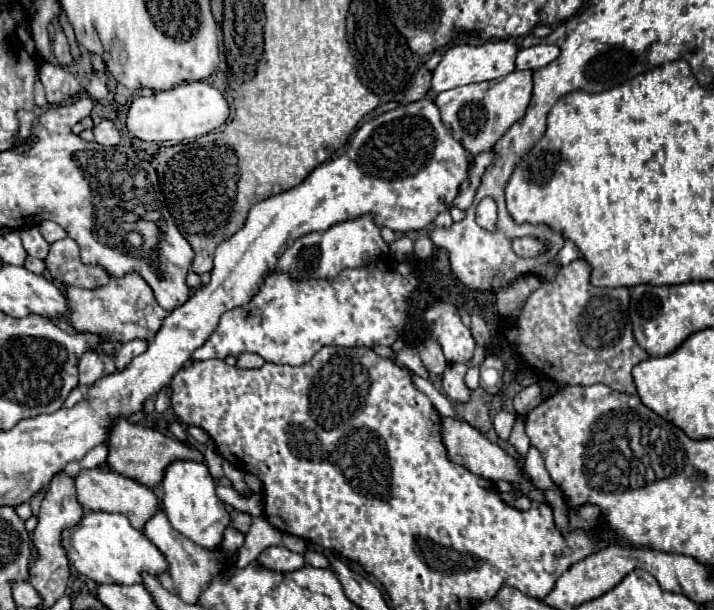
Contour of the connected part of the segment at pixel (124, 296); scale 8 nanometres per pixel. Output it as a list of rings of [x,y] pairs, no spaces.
[[[125,274],[123,278],[109,278],[109,284],[83,290],[77,286],[65,286],[65,298],[69,302],[69,322],[77,332],[105,334],[113,342],[129,342],[135,338],[145,338],[151,342],[159,332],[167,312],[157,304],[151,286],[137,274]]]

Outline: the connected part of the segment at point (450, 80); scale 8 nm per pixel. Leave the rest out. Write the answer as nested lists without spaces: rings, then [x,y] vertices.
[[[489,40],[483,44],[455,44],[449,50],[445,50],[443,60],[433,70],[433,92],[443,92],[457,88],[461,84],[471,82],[483,82],[493,80],[499,76],[505,76],[515,70],[515,56],[517,56],[517,44],[511,40]]]

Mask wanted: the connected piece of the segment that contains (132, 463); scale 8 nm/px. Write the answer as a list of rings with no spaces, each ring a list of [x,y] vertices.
[[[125,418],[113,420],[109,436],[103,444],[109,448],[107,466],[113,472],[127,476],[127,478],[131,478],[143,486],[149,486],[149,488],[153,488],[161,482],[161,474],[165,472],[165,466],[169,466],[169,462],[173,462],[173,458],[193,458],[193,460],[201,458],[201,462],[203,462],[203,454],[199,450],[195,450],[193,446],[183,444],[175,438],[169,438],[169,436],[165,436],[153,428],[131,424]]]

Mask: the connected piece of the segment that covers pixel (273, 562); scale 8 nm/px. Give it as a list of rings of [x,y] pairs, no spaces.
[[[273,546],[267,548],[259,554],[257,558],[263,566],[269,566],[271,570],[281,570],[281,572],[289,572],[289,570],[299,570],[305,566],[303,556],[293,554],[291,550],[287,550],[285,546]]]

